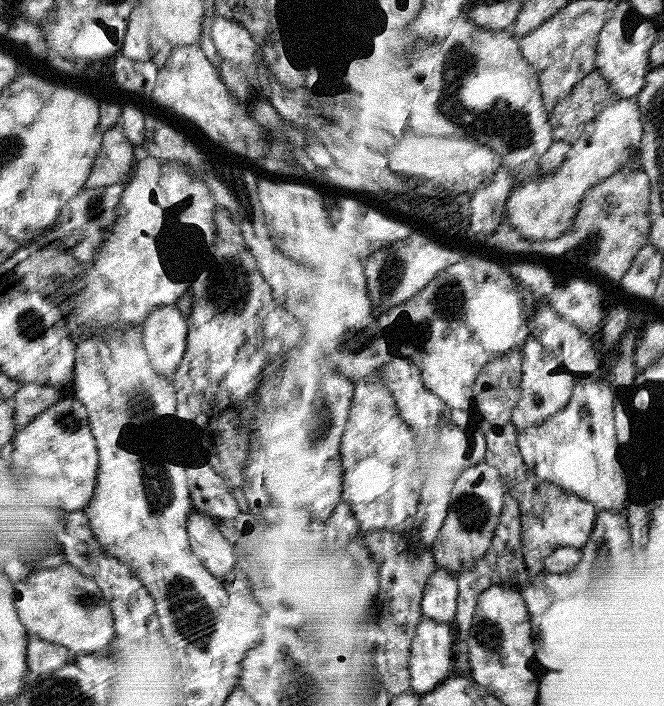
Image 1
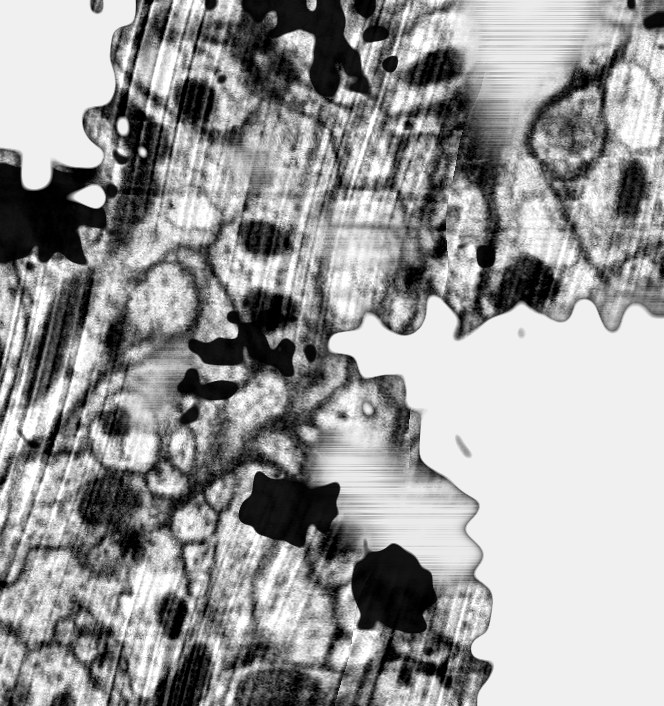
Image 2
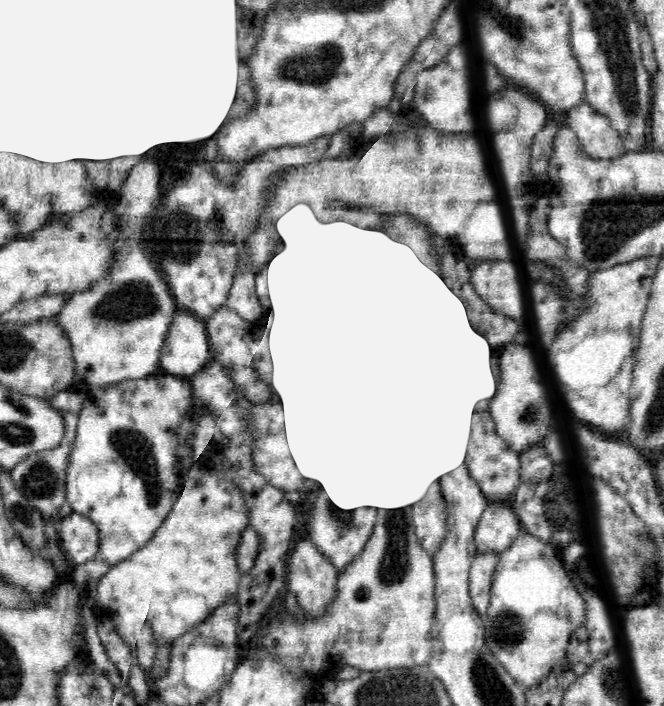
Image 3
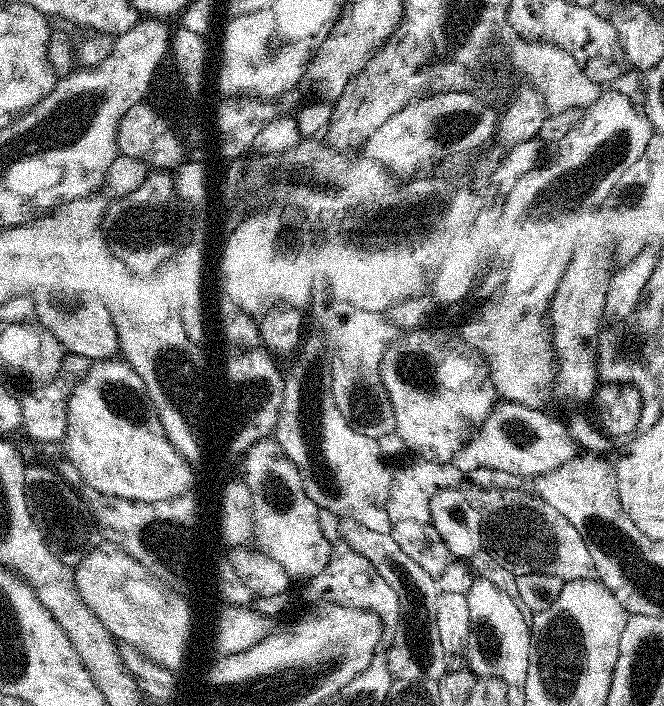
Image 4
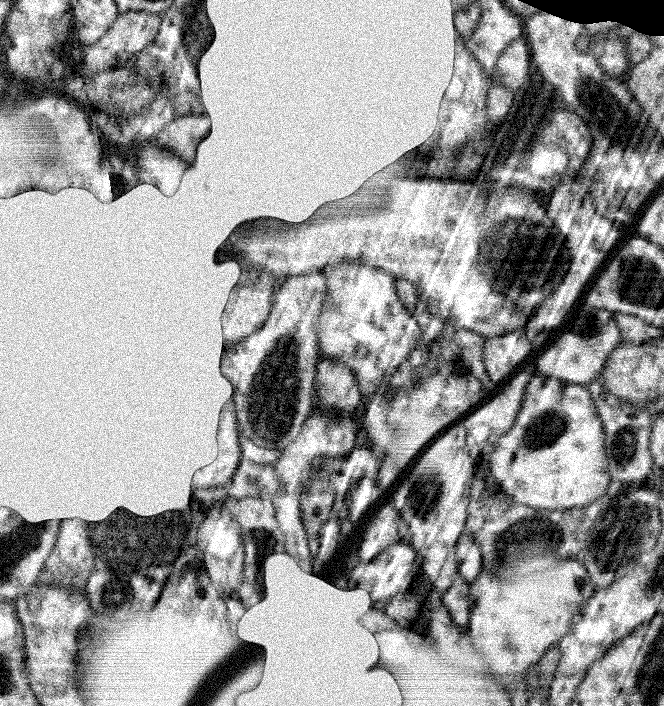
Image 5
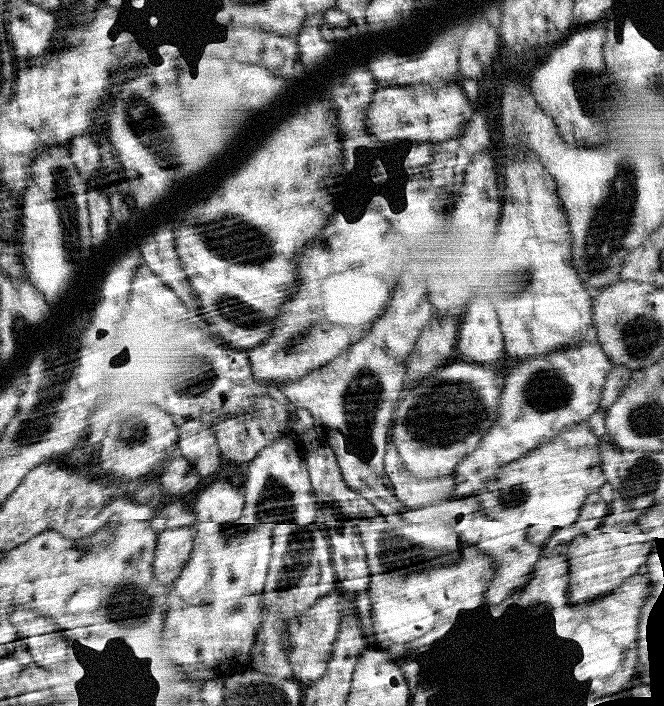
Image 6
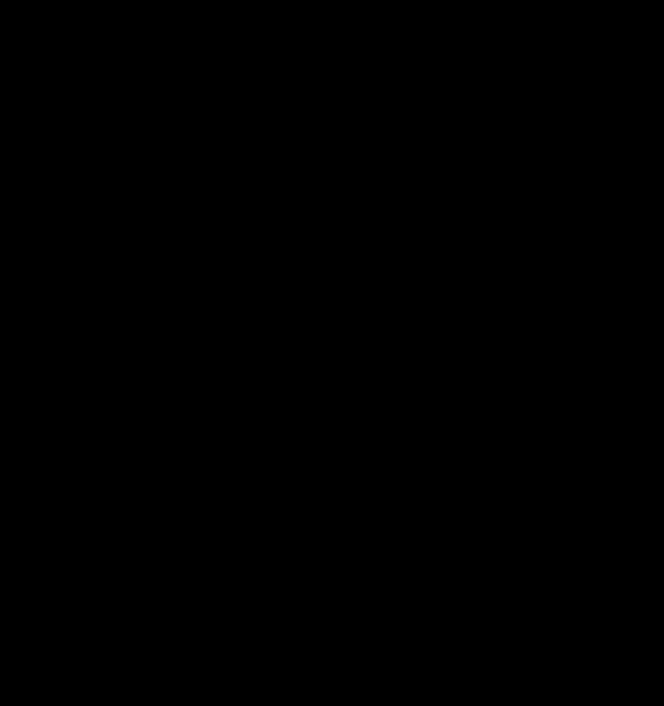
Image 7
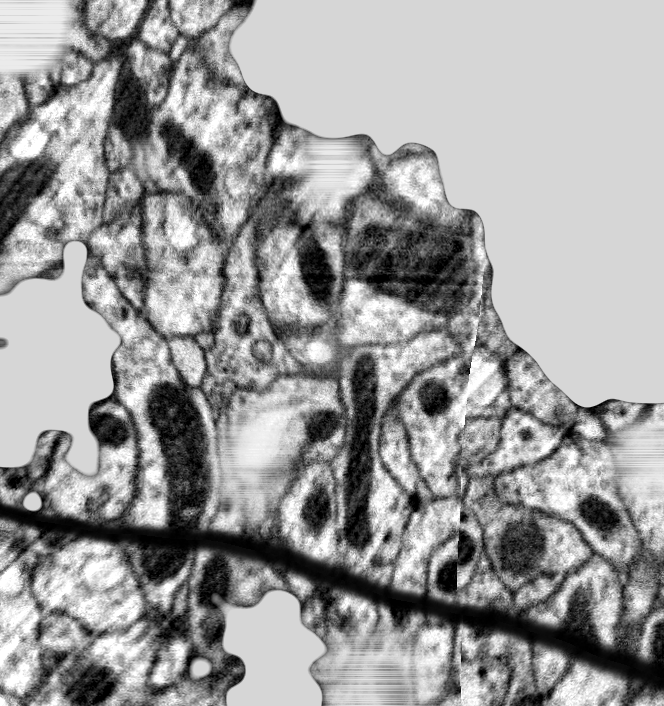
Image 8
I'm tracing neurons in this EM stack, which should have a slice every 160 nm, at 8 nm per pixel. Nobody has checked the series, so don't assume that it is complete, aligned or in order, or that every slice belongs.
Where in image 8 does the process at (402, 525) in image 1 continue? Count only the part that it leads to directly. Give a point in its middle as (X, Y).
(372, 515)

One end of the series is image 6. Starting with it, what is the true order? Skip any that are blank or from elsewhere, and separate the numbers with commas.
6, 2, 3, 5, 4, 8, 1

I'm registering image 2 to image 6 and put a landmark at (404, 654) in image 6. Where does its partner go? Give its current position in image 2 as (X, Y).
(443, 660)

